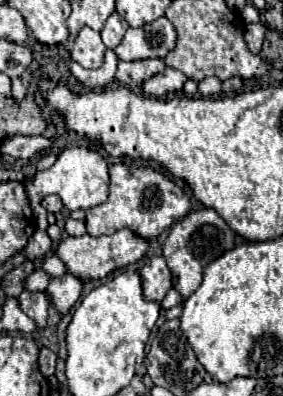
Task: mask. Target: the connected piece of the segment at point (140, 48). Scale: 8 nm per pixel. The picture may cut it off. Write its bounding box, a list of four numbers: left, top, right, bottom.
[114,17,176,61]

